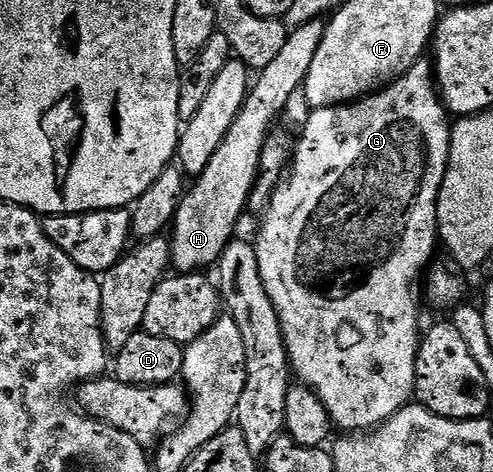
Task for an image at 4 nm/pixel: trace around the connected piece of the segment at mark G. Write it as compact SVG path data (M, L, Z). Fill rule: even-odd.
M426 57L419 59L411 66L401 77L397 77L395 81L386 85L384 88L377 90L371 94L367 94L363 99L357 100L353 103L342 103L333 105L329 109L312 109L309 115L309 122L303 133L299 134L298 141L300 141L300 153L293 154L292 162L290 165L290 172L287 174L286 180L277 186L275 193L272 195L270 204L263 210L264 222L260 225L260 238L254 241L254 246L257 253L258 271L260 272L262 283L266 287L266 291L270 295L270 299L276 308L276 314L280 320L282 327L282 335L286 343L286 351L288 352L288 363L293 374L296 373L303 384L311 386L316 390L316 394L322 399L324 406L328 411L329 422L333 426L336 425L340 431L368 431L377 425L381 425L383 421L389 419L396 414L399 409L403 409L405 405L413 400L416 391L416 351L420 347L420 338L422 334L419 331L418 317L421 313L421 306L416 306L416 280L421 280L422 274L429 268L430 262L428 260L432 257L432 252L435 251L436 245L438 246L438 222L436 220L436 204L440 198L440 188L444 182L446 171L448 170L450 146L452 145L451 133L451 120L450 113L447 106L442 102L441 94L438 90L438 85L435 80L435 72L433 62ZM317 285L324 285L327 291L321 291Z

